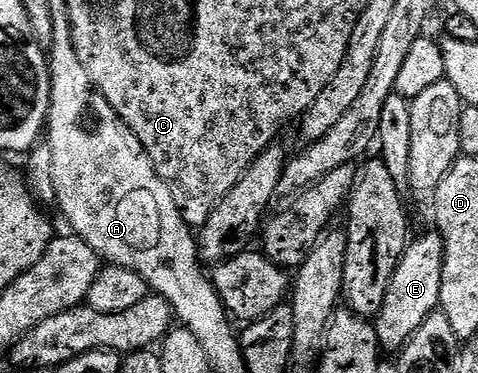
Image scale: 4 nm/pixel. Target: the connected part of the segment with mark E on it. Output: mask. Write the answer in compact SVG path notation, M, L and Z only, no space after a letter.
M430 231L423 237L415 236L407 244L404 255L398 261L396 271L392 275L392 283L388 283L388 295L384 295L384 307L380 307L377 317L373 318L372 324L378 336L379 346L386 349L390 355L397 354L420 331L420 323L428 319L440 306L440 279L444 275L444 243L437 231Z

